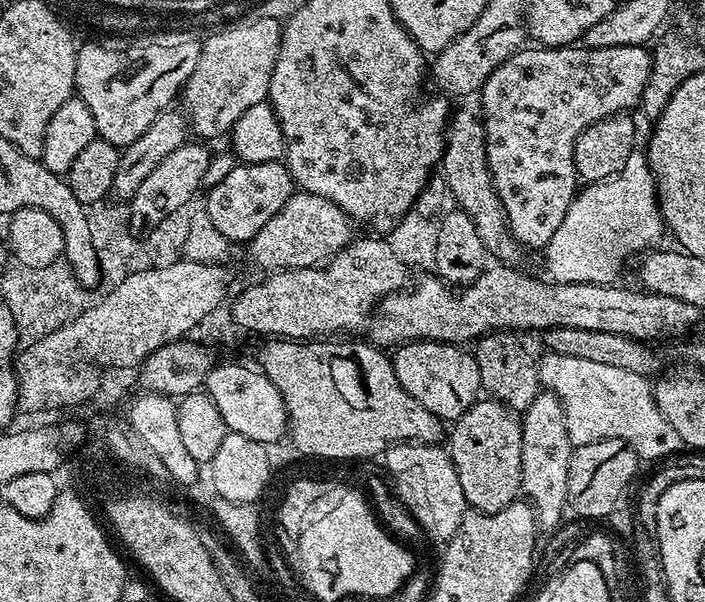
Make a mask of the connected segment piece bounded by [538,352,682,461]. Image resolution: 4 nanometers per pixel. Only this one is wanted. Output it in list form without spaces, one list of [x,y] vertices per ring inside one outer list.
[[[548,352],[545,357],[538,364],[540,382],[560,400],[572,445],[618,438],[625,440],[641,461],[660,460],[663,456],[672,456],[676,451],[681,451],[682,445],[674,426],[670,426],[666,418],[662,418],[662,410],[658,410],[656,393],[650,380],[648,384],[647,375],[639,376],[630,370],[622,370],[622,366],[605,366],[602,362],[589,362],[586,358],[568,358],[566,354]]]

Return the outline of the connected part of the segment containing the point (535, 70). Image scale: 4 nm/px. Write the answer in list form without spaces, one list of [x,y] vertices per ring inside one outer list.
[[[525,46],[506,58],[506,62],[486,78],[478,93],[486,138],[486,162],[508,219],[508,231],[525,249],[547,248],[558,226],[562,226],[566,210],[570,210],[570,202],[578,191],[574,146],[580,135],[594,122],[632,110],[628,108],[635,109],[642,98],[642,90],[646,90],[651,69],[652,53],[644,46]]]

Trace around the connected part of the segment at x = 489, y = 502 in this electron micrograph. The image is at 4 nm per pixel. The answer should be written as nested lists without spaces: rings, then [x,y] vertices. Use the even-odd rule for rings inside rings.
[[[491,398],[477,399],[451,425],[446,448],[458,470],[469,509],[497,512],[521,495],[522,432],[521,417]]]

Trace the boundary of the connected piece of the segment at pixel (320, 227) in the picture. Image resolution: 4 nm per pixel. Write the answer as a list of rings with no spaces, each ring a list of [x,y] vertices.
[[[296,190],[286,202],[286,206],[282,206],[282,210],[278,210],[278,214],[274,214],[274,218],[270,218],[270,222],[266,222],[266,226],[262,226],[262,230],[258,230],[258,234],[254,234],[254,238],[247,241],[246,248],[249,258],[258,267],[264,268],[263,270],[315,268],[337,256],[347,244],[352,243],[352,228],[354,229],[353,221],[348,219],[348,215],[341,208],[334,206],[326,198],[318,198],[318,194]]]

